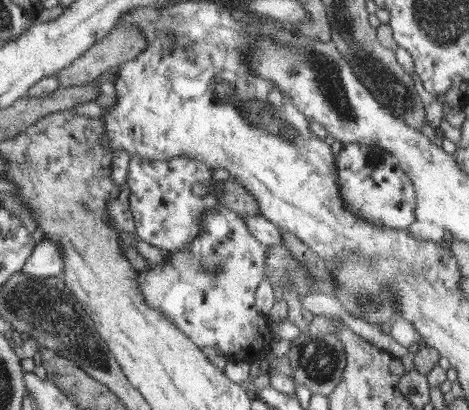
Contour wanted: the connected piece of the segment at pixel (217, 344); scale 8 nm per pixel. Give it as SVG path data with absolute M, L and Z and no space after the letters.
M221 204L212 209L203 216L200 226L203 232L200 235L190 240L184 248L168 252L164 264L149 263L147 270L140 271L140 291L148 305L160 309L196 345L214 347L226 355L231 354L238 361L252 364L266 358L266 352L271 350L272 334L270 340L266 338L268 318L258 316L254 310L254 292L264 279L267 245L256 239L247 222L236 212Z

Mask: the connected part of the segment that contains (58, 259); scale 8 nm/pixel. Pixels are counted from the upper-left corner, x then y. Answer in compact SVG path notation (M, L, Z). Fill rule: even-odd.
M43 238L20 271L32 278L48 279L62 276L64 256L62 256L60 244L52 242L50 238Z

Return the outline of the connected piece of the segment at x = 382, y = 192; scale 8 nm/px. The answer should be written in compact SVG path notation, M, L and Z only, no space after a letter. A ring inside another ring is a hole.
M335 141L331 145L331 152L340 174L340 196L348 202L349 212L356 218L369 224L388 229L408 230L416 221L416 202L414 202L414 184L399 167L397 160L388 152L373 145L343 144Z

